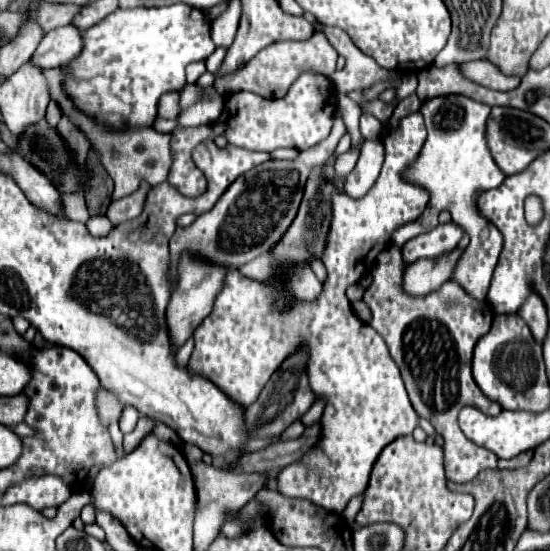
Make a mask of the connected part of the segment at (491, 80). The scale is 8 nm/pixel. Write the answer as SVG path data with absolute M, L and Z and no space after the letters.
M479 59L479 61L467 61L463 65L459 65L459 71L471 79L473 83L477 85L483 85L483 87L489 87L489 89L495 89L495 91L511 91L519 85L519 77L507 77L503 73L499 73L499 69L491 63L487 63L485 59Z

